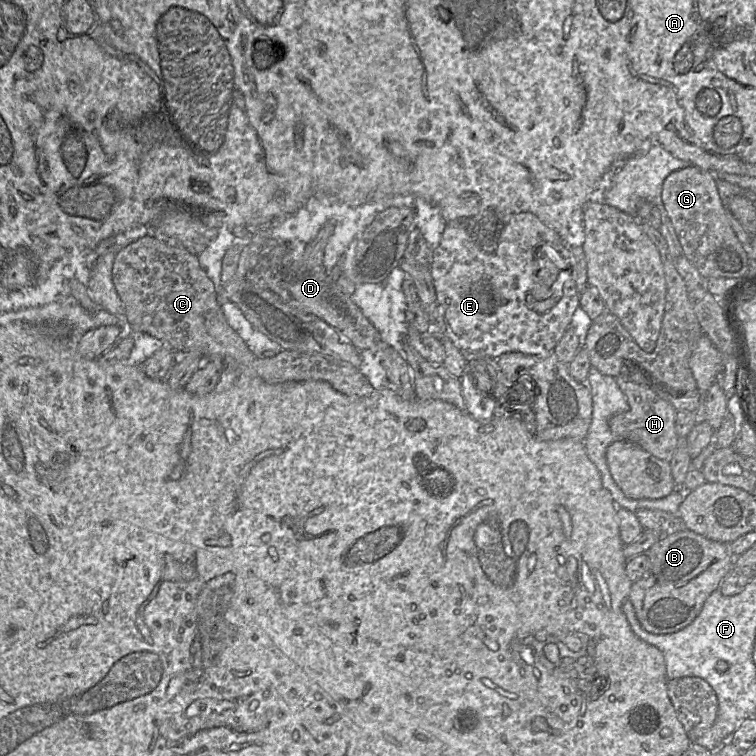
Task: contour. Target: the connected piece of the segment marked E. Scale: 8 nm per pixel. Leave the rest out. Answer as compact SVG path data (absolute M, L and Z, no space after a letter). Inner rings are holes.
M523 212L511 217L493 253L485 252L460 221L451 221L439 246L432 251L430 270L439 310L449 330L458 338L458 348L469 362L472 359L497 360L510 352L539 357L552 354L580 306L580 294L572 275L574 266L575 257L559 234L534 214ZM539 249L557 268L554 280L561 277L560 291L563 292L558 304L545 313L529 307L531 296L544 298L547 286L551 286L538 278Z

